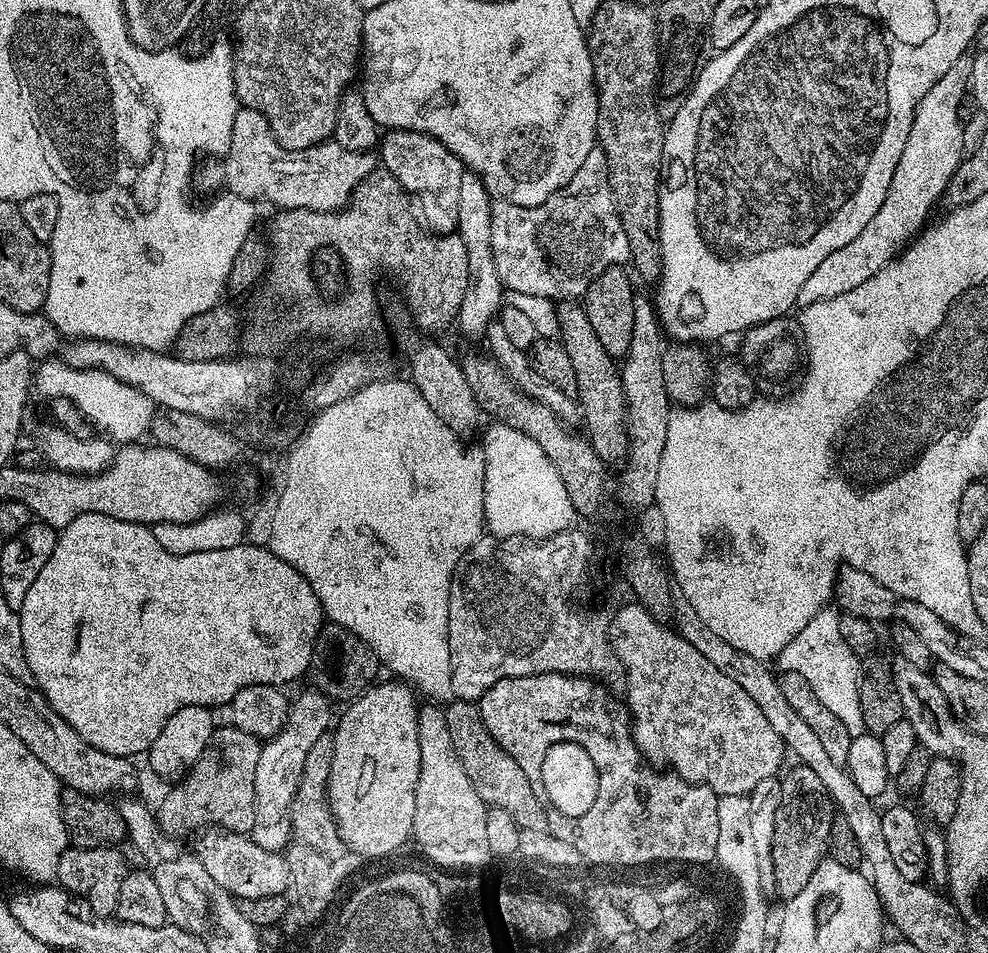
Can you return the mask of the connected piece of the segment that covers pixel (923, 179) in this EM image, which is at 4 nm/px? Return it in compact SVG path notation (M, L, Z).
M965 58L954 62L954 66L920 100L916 108L906 146L902 150L899 164L895 167L890 190L886 200L874 218L858 238L847 246L836 250L825 259L816 270L806 278L798 292L796 303L799 307L812 305L826 298L838 297L854 290L867 279L900 254L907 244L923 229L932 205L943 197L944 190L954 170L958 170L960 161L965 159L964 125L960 116L960 99L965 99L968 92L971 59Z

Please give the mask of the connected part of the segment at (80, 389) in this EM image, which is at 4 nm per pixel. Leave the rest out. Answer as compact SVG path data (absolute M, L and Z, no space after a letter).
M44 358L35 369L34 388L52 400L70 398L70 402L82 410L89 425L113 442L143 441L152 427L154 405L150 397L102 370L71 368L63 359Z

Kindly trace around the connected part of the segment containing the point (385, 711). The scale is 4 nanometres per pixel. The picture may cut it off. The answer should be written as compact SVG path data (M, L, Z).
M404 682L380 683L373 683L357 700L345 707L348 709L341 716L339 713L331 733L334 750L328 779L328 805L332 817L336 819L340 837L361 858L388 856L410 840L414 826L414 798L420 773L418 718L421 705L416 704L417 693Z

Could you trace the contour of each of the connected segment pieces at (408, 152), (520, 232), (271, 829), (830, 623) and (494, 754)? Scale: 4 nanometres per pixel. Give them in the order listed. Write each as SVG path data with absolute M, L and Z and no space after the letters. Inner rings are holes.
M414 130L385 131L378 145L378 160L386 171L390 174L394 174L394 178L398 178L400 185L402 185L408 192L408 195L412 197L415 207L422 217L423 223L427 225L433 233L452 234L457 231L458 201L460 188L462 187L462 174L466 169L462 161L460 161L453 152L448 150L446 146L442 146L442 142L438 142L438 138L434 138L430 134L415 132Z
M598 146L590 150L578 174L562 190L538 206L514 206L505 200L492 205L490 244L498 278L509 293L537 296L551 302L572 302L607 268L619 268L632 259L630 238L622 230L622 218L610 190L606 154Z
M315 690L307 691L302 693L297 700L293 699L291 701L288 717L283 726L280 727L278 735L269 736L261 743L260 753L258 754L258 766L254 766L254 804L256 813L254 814L254 826L250 837L259 846L268 851L283 853L288 840L291 841L293 839L292 803L294 802L294 794L298 790L298 782L302 778L302 770L306 766L306 754L310 754L310 750L314 747L314 742L318 742L318 738L326 735L334 720L334 712L332 716L333 701L322 695L321 692Z
M826 606L814 614L814 618L810 618L810 622L806 622L806 626L802 626L802 630L794 634L794 638L790 638L781 650L779 671L801 672L826 710L833 712L849 730L860 730L864 728L864 711L860 701L862 660L854 654L854 650L850 650L850 646L846 646L840 618L841 613L832 606Z
M454 699L444 708L446 726L450 726L450 738L454 741L454 754L458 754L458 762L462 762L462 770L466 770L466 778L474 782L474 790L478 790L478 798L489 808L506 810L510 818L521 829L543 832L548 827L546 814L542 810L542 802L534 794L530 786L530 778L522 771L522 766L514 762L498 742L486 730L486 722L482 722L479 703L471 700Z

